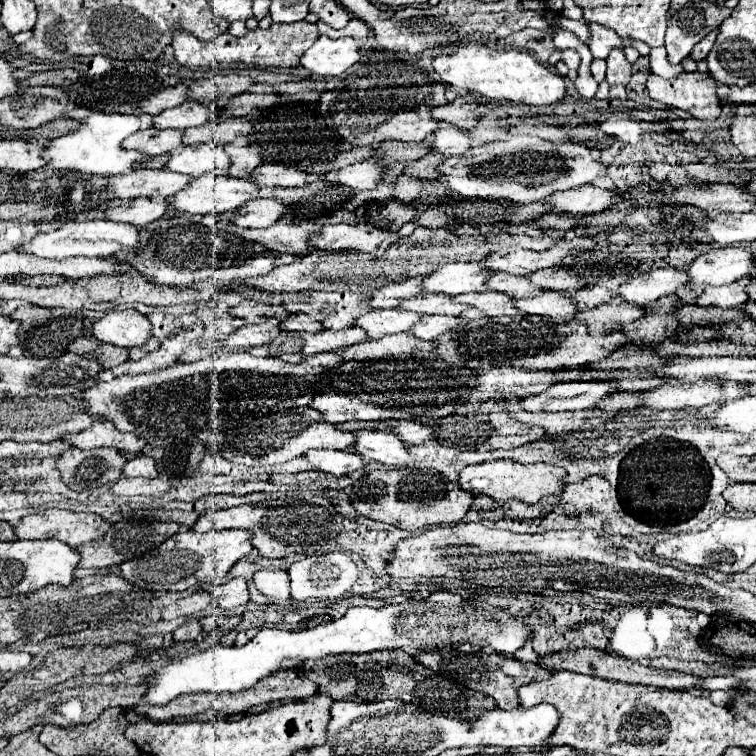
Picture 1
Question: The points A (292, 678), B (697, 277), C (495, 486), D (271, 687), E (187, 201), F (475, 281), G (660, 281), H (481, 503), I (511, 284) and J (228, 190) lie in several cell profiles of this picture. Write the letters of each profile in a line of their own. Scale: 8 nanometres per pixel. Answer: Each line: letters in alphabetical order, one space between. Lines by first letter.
A D
B
C
E J
F
G
H
I

